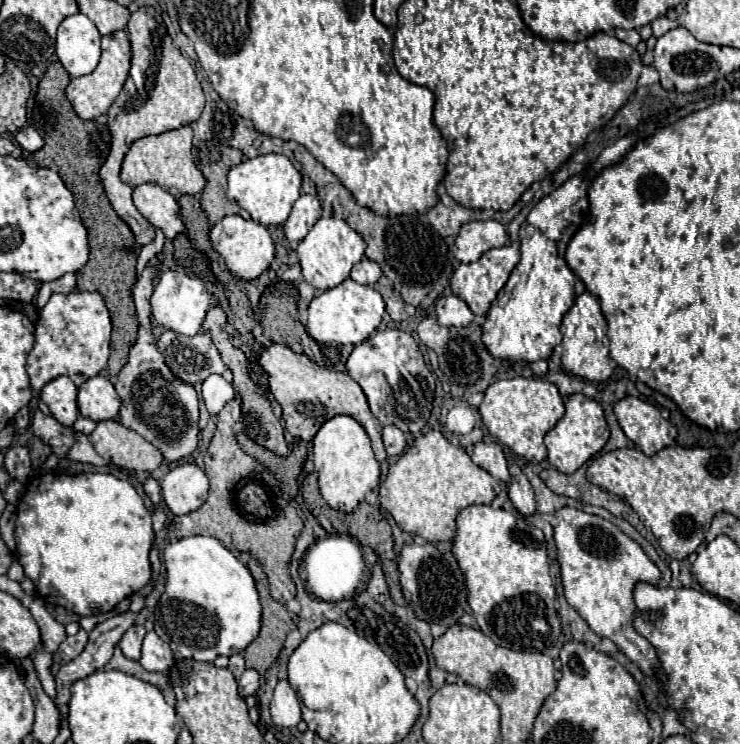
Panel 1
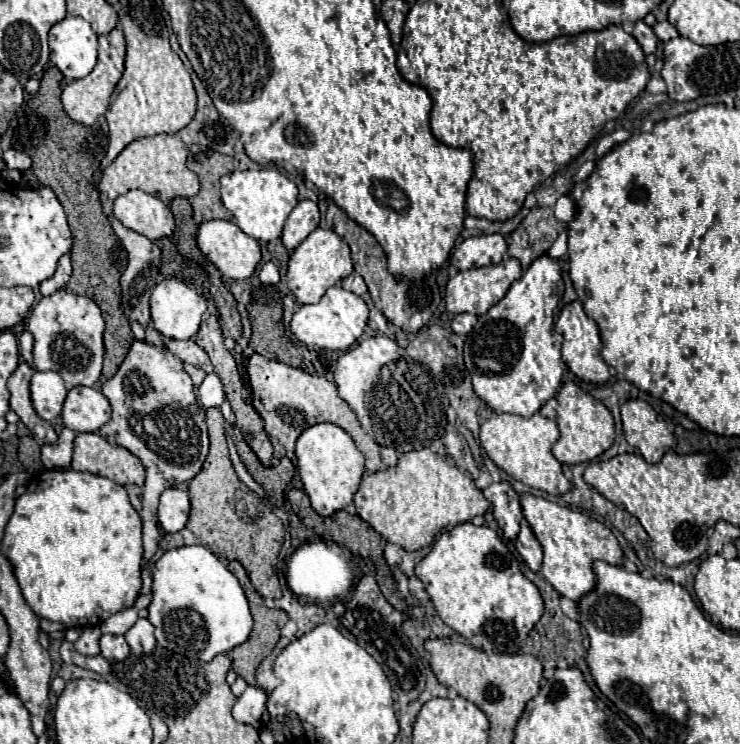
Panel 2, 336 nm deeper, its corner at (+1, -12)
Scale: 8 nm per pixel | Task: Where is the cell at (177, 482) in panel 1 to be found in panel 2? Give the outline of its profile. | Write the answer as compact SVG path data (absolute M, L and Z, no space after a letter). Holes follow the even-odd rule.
M168 488L160 496L158 506L158 522L164 532L180 532L190 514L190 498L188 492L182 488Z

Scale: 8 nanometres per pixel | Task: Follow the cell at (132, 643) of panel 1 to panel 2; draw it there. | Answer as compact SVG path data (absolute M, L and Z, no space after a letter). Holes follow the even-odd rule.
M102 636L100 638L100 654L108 660L108 662L118 662L118 660L126 660L126 656L130 656L130 646L126 644L124 636Z

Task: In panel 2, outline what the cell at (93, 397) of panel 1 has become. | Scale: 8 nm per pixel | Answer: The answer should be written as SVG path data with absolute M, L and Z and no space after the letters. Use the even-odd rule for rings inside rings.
M76 386L68 392L62 420L74 432L98 432L112 416L110 402L96 388Z

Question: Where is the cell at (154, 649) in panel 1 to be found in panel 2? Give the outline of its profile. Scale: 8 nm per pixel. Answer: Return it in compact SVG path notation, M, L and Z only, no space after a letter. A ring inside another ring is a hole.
M140 618L124 636L126 636L126 642L128 642L132 654L136 654L136 656L142 656L156 648L154 626L146 618Z

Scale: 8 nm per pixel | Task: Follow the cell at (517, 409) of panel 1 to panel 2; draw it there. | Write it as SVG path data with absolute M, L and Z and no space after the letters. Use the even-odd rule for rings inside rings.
M540 412L532 414L530 418L516 414L494 414L480 426L480 444L484 446L490 460L514 480L520 480L522 484L532 486L536 490L544 490L548 494L564 494L572 486L564 478L560 462L550 452L558 438L558 424L542 416Z

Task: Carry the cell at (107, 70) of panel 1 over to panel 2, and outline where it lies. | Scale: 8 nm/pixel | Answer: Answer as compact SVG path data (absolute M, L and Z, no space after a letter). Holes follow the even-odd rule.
M114 28L110 34L100 36L98 64L96 64L96 68L86 78L80 78L80 80L70 82L64 88L64 92L62 92L64 112L72 120L76 120L76 122L80 122L84 126L92 126L96 122L96 118L102 116L108 110L110 96L112 96L116 84L120 82L122 72L124 72L124 58L126 58L126 42L124 42L124 34L122 34L120 28Z

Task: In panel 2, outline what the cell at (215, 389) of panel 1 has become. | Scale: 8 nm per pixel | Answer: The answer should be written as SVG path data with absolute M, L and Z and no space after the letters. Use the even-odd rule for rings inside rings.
M206 374L204 382L198 386L198 400L204 408L218 408L224 402L224 388L218 374Z

